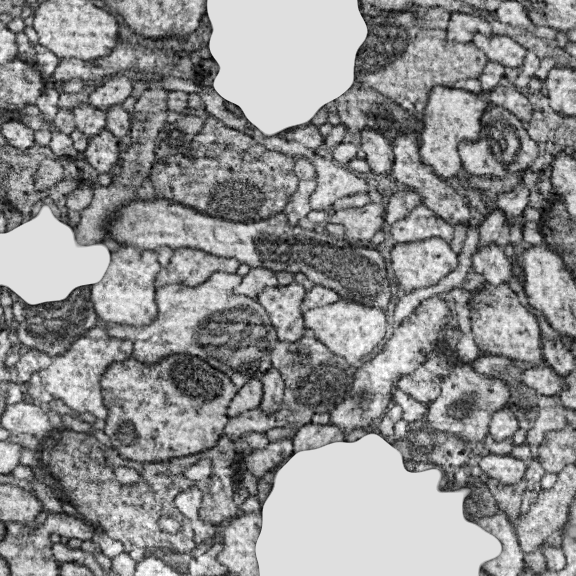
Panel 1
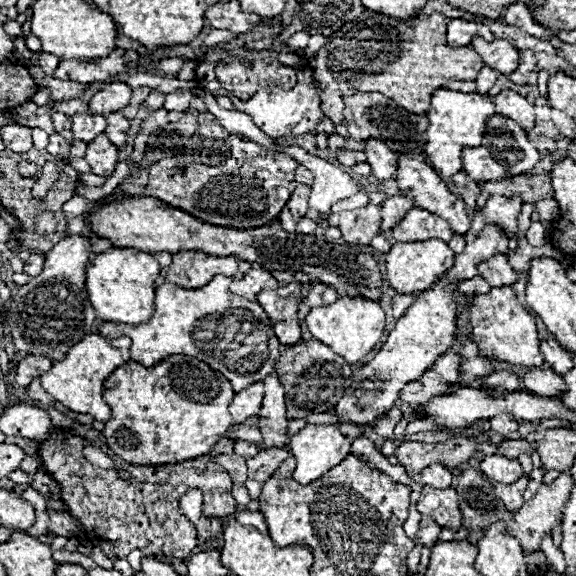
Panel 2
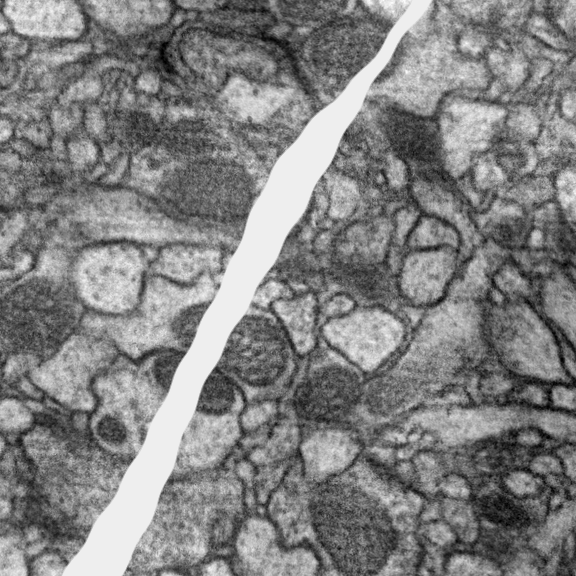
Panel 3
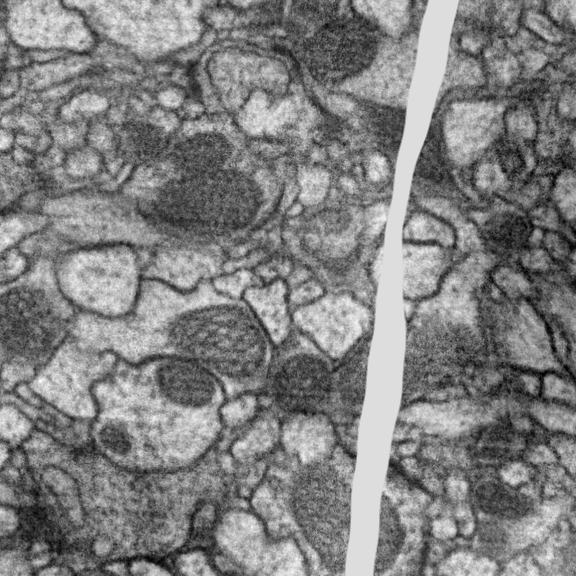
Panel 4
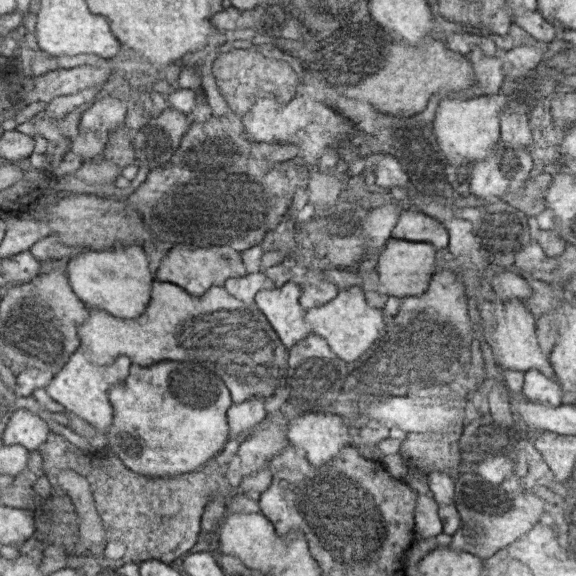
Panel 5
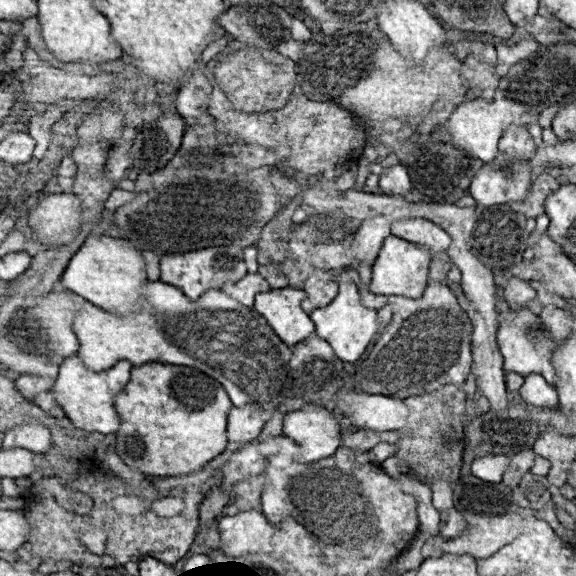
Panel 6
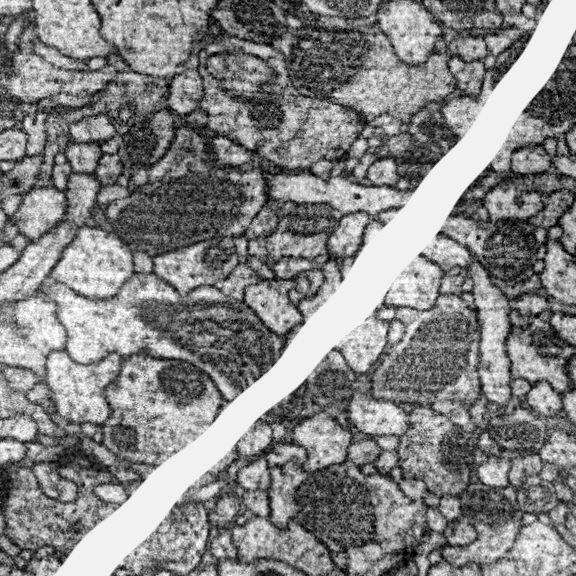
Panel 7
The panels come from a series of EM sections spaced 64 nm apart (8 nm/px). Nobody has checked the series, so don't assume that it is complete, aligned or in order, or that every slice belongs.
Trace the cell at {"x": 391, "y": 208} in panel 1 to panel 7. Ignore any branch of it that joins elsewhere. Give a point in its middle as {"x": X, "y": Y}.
{"x": 346, "y": 241}

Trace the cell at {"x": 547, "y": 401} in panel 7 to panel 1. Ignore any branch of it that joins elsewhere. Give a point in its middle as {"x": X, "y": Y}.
{"x": 545, "y": 381}

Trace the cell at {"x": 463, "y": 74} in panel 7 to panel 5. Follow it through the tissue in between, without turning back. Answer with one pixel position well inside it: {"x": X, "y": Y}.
{"x": 490, "y": 71}

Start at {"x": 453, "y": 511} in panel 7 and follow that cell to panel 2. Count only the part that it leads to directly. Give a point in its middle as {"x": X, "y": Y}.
{"x": 436, "y": 476}

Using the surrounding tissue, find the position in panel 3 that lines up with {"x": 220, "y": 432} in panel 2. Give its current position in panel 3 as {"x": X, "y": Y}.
{"x": 232, "y": 439}

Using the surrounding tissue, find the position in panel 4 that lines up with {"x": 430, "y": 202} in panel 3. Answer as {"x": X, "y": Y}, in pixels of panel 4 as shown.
{"x": 427, "y": 197}

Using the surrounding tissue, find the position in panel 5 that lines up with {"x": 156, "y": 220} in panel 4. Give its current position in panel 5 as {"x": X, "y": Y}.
{"x": 171, "y": 223}

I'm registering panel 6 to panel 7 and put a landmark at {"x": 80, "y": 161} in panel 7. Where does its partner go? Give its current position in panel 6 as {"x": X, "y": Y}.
{"x": 87, "y": 167}

